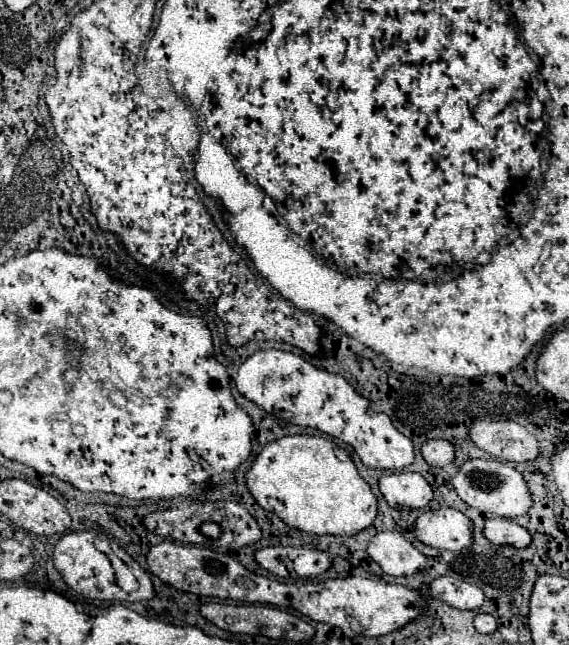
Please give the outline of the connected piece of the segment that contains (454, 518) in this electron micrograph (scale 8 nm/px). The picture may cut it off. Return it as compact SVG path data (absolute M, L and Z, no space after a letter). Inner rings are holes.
M451 507L427 511L415 521L415 535L425 545L449 551L461 551L471 545L471 519Z

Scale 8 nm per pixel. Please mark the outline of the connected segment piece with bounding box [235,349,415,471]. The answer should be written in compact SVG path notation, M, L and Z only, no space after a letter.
M279 349L255 351L239 367L235 385L241 395L261 405L267 413L283 411L283 420L288 423L315 427L349 443L361 461L371 469L401 471L415 461L413 441L399 433L385 413L371 411L369 399L361 397L341 375L315 367L295 353Z

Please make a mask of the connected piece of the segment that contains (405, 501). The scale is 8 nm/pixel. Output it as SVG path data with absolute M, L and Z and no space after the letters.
M389 473L379 479L379 489L395 509L419 509L433 499L431 485L419 473Z

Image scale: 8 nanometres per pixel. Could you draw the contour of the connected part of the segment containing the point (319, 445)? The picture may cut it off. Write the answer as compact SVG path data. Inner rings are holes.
M287 435L269 443L247 471L247 487L265 511L275 513L289 527L315 535L357 535L377 517L377 497L373 495L369 483L359 475L349 453L330 438L319 435Z

